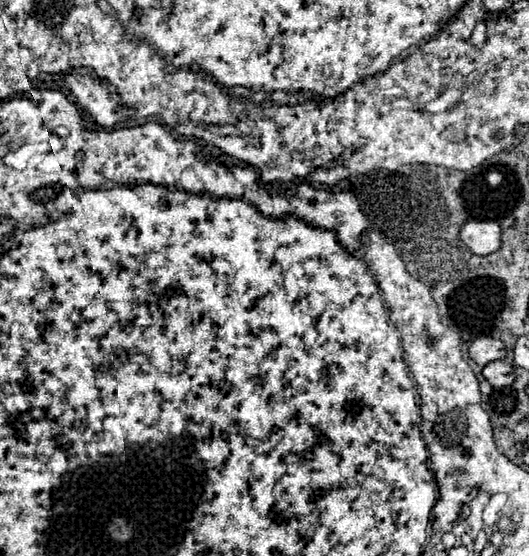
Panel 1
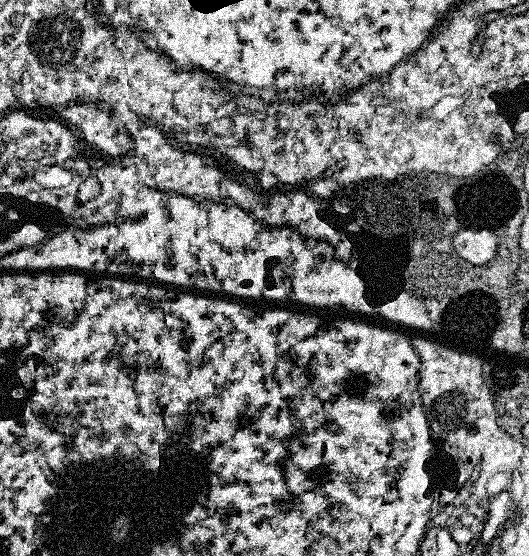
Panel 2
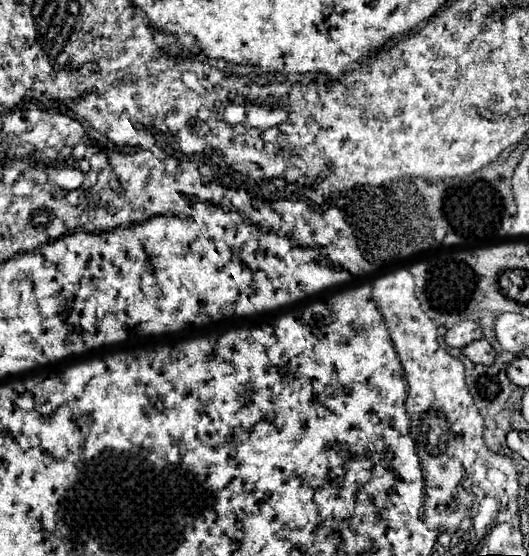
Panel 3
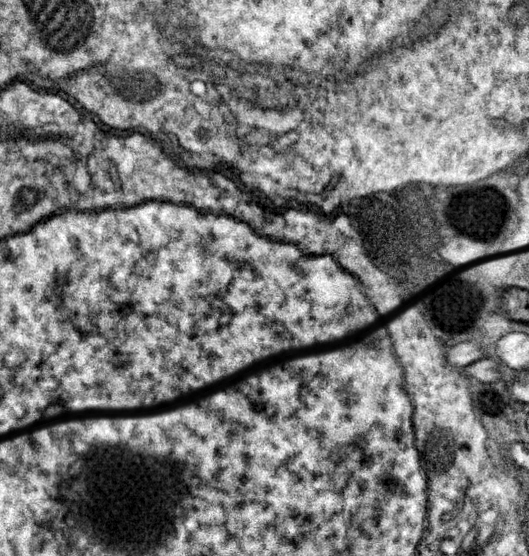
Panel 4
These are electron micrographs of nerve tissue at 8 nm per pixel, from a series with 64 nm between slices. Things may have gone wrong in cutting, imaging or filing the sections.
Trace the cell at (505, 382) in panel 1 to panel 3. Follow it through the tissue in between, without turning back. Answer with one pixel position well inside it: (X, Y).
(481, 351)

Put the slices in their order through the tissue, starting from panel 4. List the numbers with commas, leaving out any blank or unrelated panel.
4, 3, 2, 1

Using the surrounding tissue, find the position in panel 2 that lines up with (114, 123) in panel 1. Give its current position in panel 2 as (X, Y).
(116, 156)

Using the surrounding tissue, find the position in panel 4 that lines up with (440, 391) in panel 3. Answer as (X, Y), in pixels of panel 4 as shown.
(447, 406)

